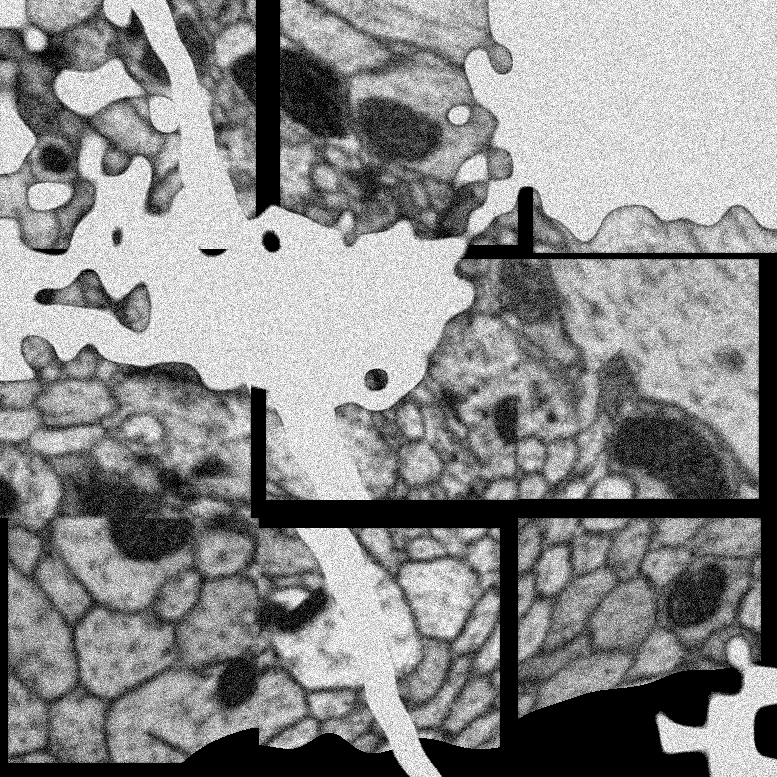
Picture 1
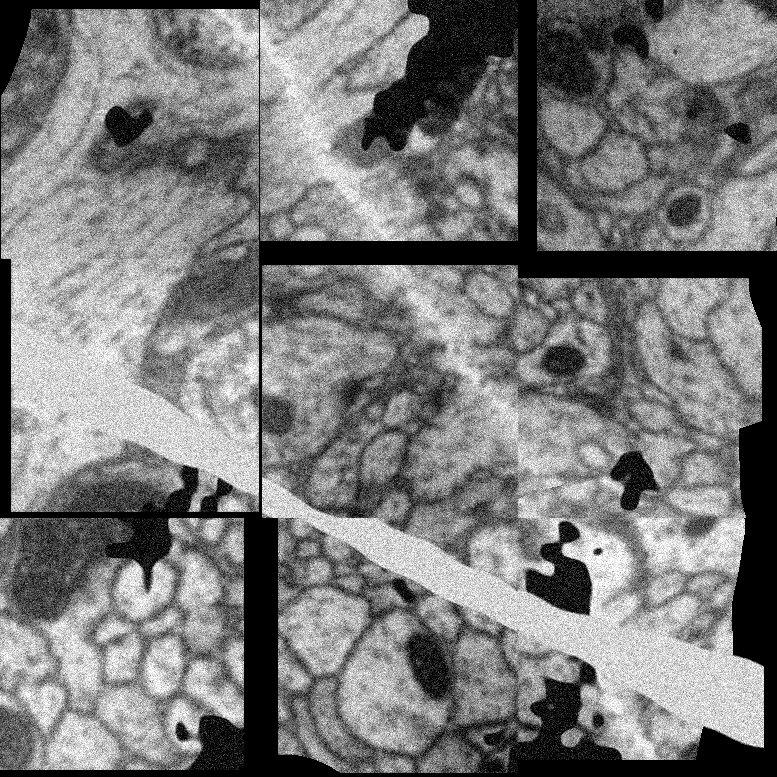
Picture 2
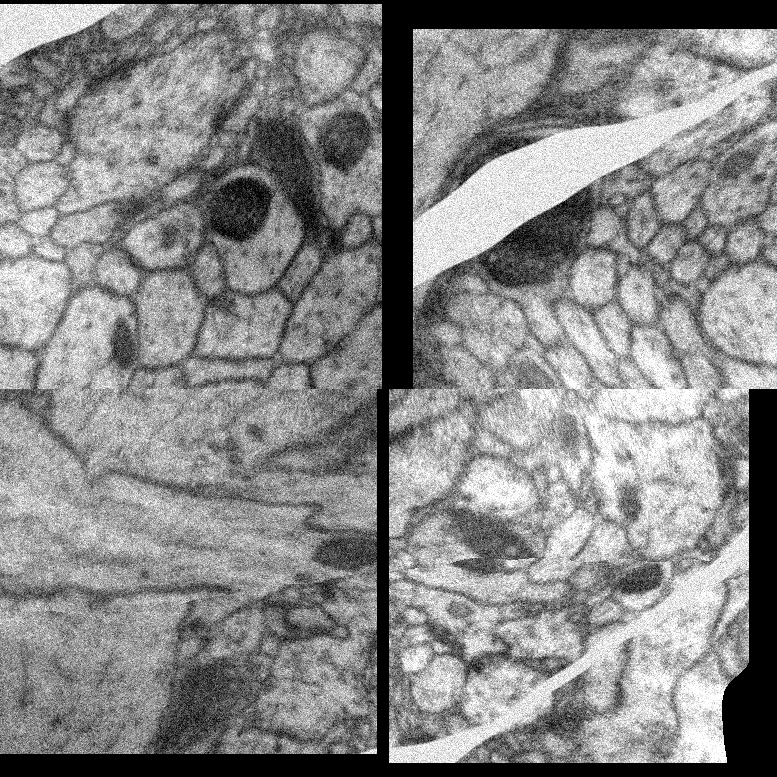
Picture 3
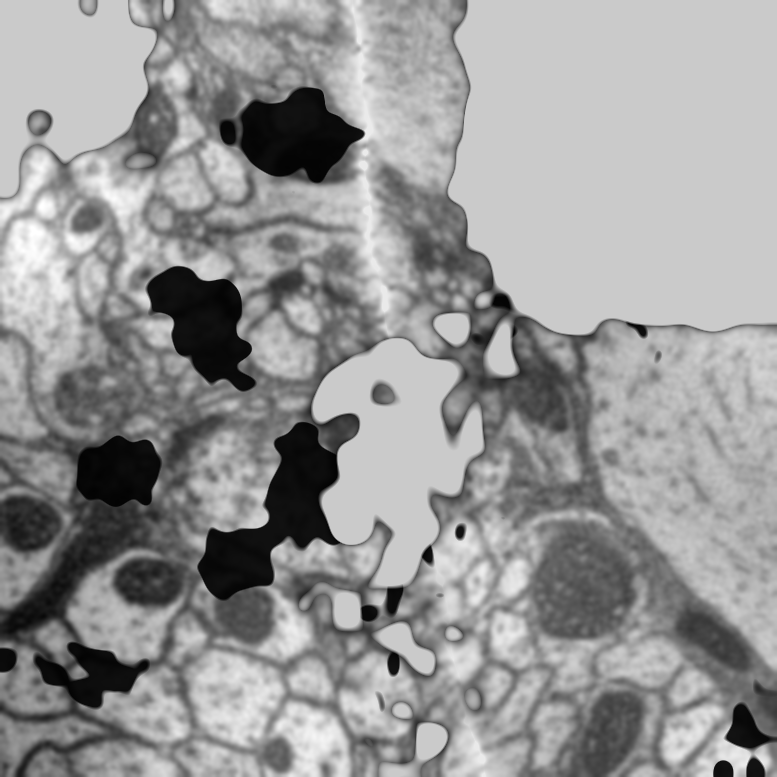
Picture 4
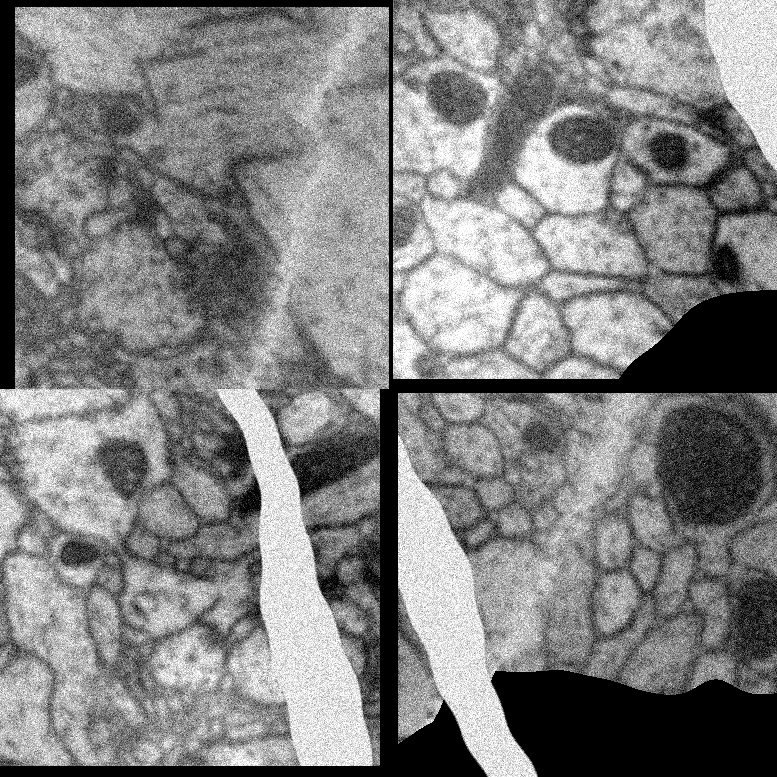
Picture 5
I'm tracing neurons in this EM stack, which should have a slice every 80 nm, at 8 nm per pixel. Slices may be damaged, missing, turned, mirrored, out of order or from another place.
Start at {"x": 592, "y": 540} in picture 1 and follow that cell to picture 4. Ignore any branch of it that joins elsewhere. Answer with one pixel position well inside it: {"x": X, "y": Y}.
{"x": 495, "y": 683}

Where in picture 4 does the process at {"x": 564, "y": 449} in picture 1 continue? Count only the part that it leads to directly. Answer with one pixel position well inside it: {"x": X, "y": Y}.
{"x": 478, "y": 583}

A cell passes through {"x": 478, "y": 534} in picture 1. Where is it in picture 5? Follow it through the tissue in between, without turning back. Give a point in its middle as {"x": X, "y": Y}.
{"x": 514, "y": 520}

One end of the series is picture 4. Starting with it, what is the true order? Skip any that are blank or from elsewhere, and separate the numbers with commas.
4, 5, 3, 2, 1

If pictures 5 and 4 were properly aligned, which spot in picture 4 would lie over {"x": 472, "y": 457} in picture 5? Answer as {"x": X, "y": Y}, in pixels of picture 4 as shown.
{"x": 360, "y": 553}

